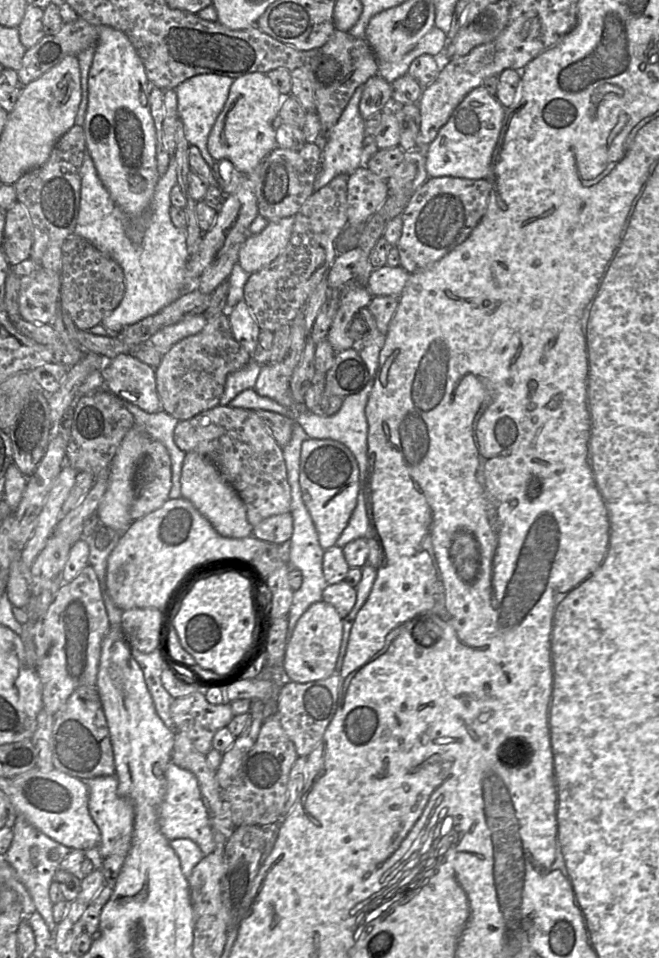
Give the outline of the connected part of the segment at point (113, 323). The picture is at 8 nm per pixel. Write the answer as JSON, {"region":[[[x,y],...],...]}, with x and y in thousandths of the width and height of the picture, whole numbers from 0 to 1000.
{"region":[[[131,158],[123,174],[120,220],[111,243],[175,271],[187,282],[190,297],[182,317],[152,338],[134,344],[140,349],[178,351],[188,341],[240,327],[279,305],[282,276],[288,266],[282,238],[266,237],[258,227],[258,200],[267,192],[269,170],[264,161],[258,163],[253,178],[241,185],[223,220],[212,230],[202,230],[171,210],[147,182],[140,164]]]}

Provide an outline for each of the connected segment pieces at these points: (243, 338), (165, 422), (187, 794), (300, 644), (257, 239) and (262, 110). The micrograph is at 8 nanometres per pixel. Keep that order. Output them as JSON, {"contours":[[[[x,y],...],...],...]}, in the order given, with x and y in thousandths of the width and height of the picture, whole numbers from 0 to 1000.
{"contours":[[[[372,313],[344,325],[344,331],[358,355],[381,371],[387,367],[396,343]]],[[[188,418],[187,421],[203,436],[203,446],[228,457],[243,460],[253,469],[261,490],[261,507],[255,518],[256,521],[273,520],[273,500],[282,472],[275,470],[264,460],[264,449],[272,438],[250,429],[225,431],[194,419]]],[[[258,794],[252,804],[253,825],[243,840],[240,856],[244,868],[259,879],[269,875],[285,875],[296,879],[308,891],[319,891],[325,885],[322,857],[307,833],[297,810]]],[[[490,626],[475,629],[455,644],[439,666],[429,696],[442,711],[467,713],[501,707],[510,696],[520,664],[520,649],[508,634]]],[[[446,225],[408,231],[392,244],[378,244],[363,261],[361,276],[378,286],[414,273],[436,257],[446,235]]],[[[402,76],[355,82],[341,110],[316,143],[314,156],[326,168],[344,166],[369,183],[381,181],[419,153],[419,132],[429,99]]]]}

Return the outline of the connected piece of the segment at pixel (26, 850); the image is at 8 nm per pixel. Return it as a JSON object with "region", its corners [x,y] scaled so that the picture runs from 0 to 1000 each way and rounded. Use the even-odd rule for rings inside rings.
{"region":[[[26,850],[18,863],[18,880],[6,892],[6,897],[20,905],[30,921],[44,931],[53,947],[67,958],[77,973],[82,973],[86,963],[80,958],[80,943],[74,935],[74,927],[80,921],[80,914],[90,907],[93,899],[108,889],[108,885],[80,877],[64,867],[46,860],[33,851]],[[56,883],[59,891],[56,896],[47,896],[46,885]],[[77,887],[86,887],[88,895],[83,898],[74,897]]]}

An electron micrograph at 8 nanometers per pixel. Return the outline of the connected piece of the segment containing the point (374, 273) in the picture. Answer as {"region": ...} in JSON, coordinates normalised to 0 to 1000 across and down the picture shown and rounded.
{"region":[[[589,277],[566,281],[555,291],[555,300],[566,310],[605,310],[621,291],[622,286],[608,278]]]}

